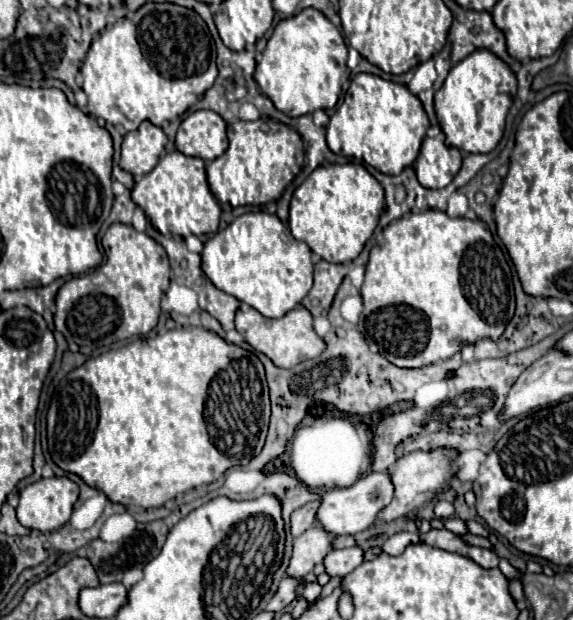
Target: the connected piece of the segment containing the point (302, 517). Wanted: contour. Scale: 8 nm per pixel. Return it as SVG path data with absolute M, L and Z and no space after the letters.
M318 500L316 502L308 502L308 504L304 504L302 508L298 508L292 514L292 534L294 536L300 536L308 528L316 526L316 504L320 504L320 502Z

